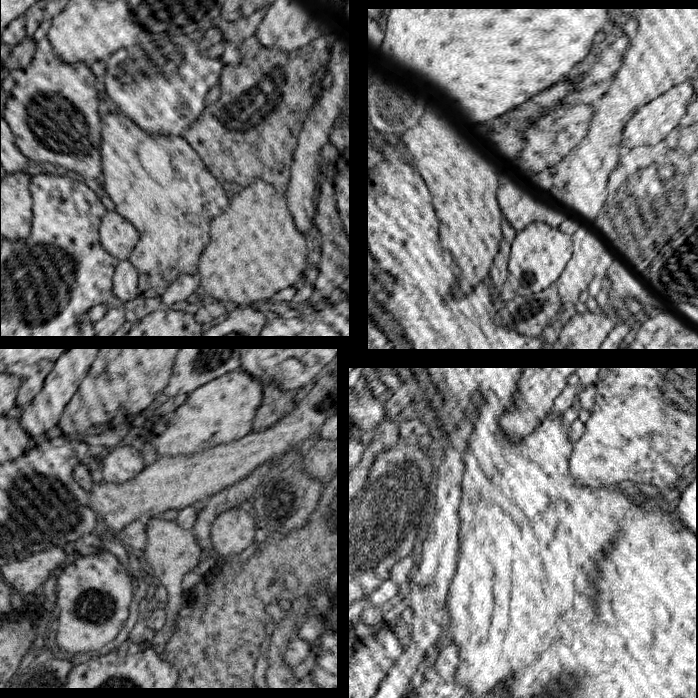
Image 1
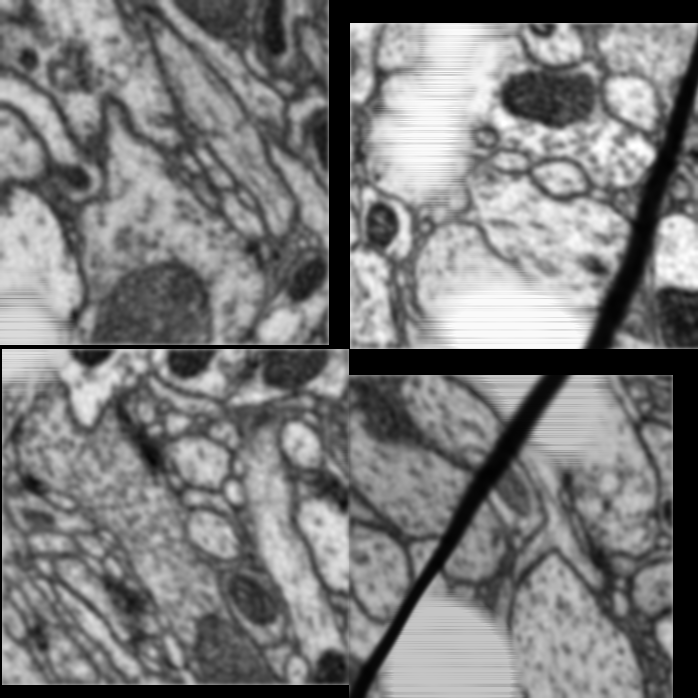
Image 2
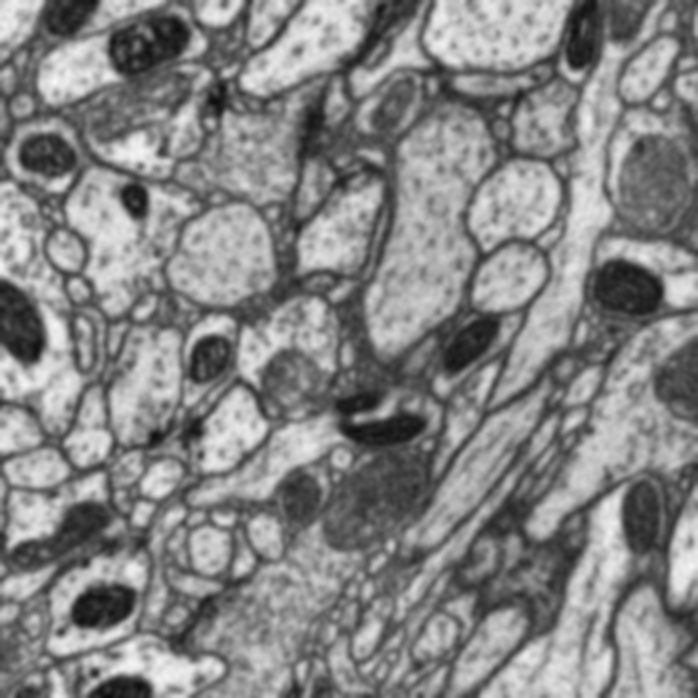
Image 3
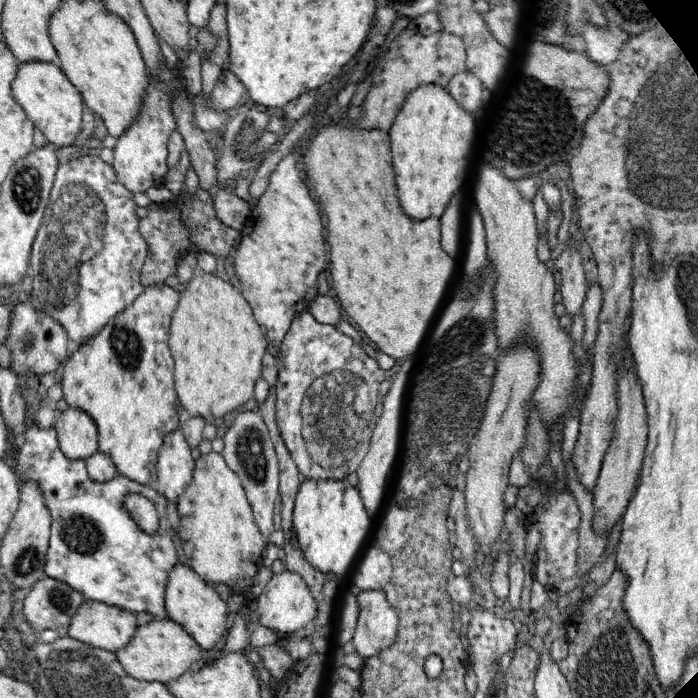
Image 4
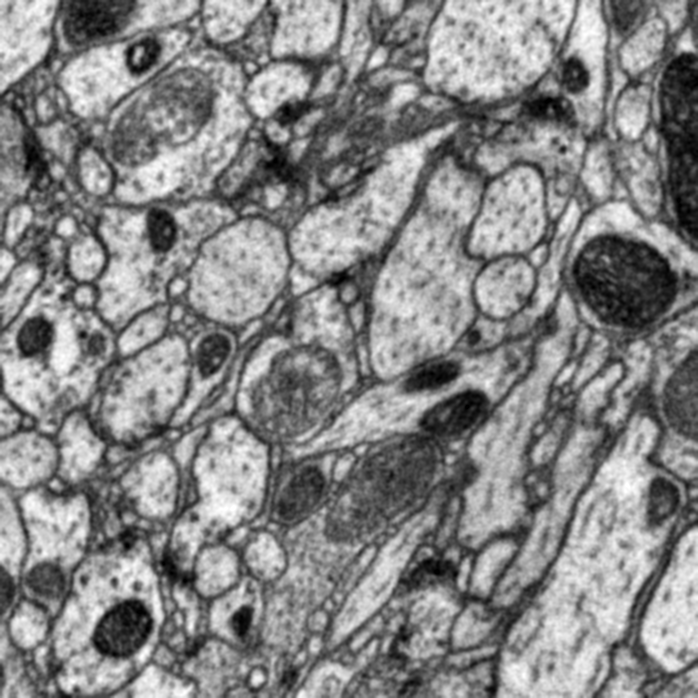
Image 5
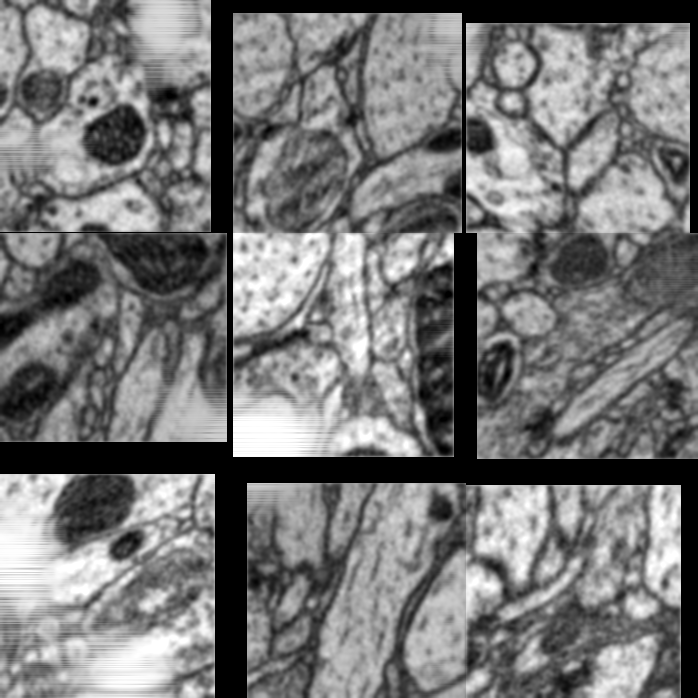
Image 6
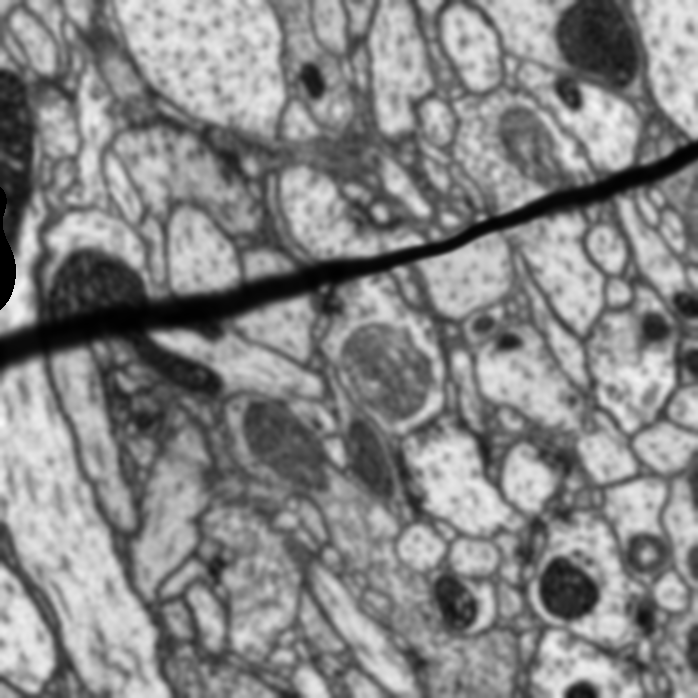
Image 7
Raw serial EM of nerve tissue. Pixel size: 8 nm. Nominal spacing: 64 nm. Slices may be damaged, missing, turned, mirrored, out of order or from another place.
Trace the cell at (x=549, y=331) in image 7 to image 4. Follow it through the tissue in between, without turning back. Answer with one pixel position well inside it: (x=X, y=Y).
(x=175, y=467)

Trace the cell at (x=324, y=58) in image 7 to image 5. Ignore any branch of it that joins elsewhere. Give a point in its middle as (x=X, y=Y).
(x=409, y=33)

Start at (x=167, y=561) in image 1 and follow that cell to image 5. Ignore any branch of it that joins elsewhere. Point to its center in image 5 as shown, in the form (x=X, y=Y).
(x=215, y=569)

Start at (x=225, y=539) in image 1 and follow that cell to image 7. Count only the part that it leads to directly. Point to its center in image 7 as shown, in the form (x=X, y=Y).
(x=420, y=548)

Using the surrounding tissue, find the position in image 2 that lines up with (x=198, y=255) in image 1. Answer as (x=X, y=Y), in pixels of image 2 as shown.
(x=489, y=230)

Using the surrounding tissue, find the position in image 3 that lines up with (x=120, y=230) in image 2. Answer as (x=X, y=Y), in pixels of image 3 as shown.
(x=658, y=443)

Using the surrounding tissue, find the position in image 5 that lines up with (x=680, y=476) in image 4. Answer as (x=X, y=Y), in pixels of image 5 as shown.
(x=570, y=627)

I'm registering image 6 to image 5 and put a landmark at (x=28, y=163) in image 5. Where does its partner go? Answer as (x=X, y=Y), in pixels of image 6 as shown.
(x=1, y=641)

